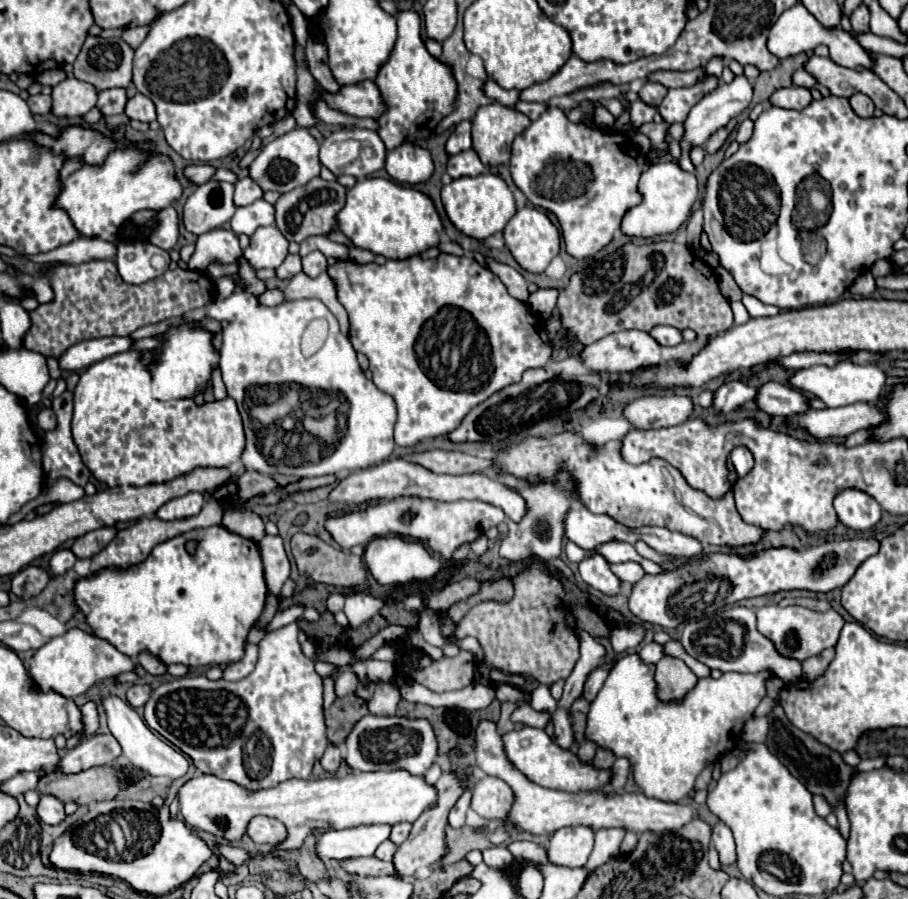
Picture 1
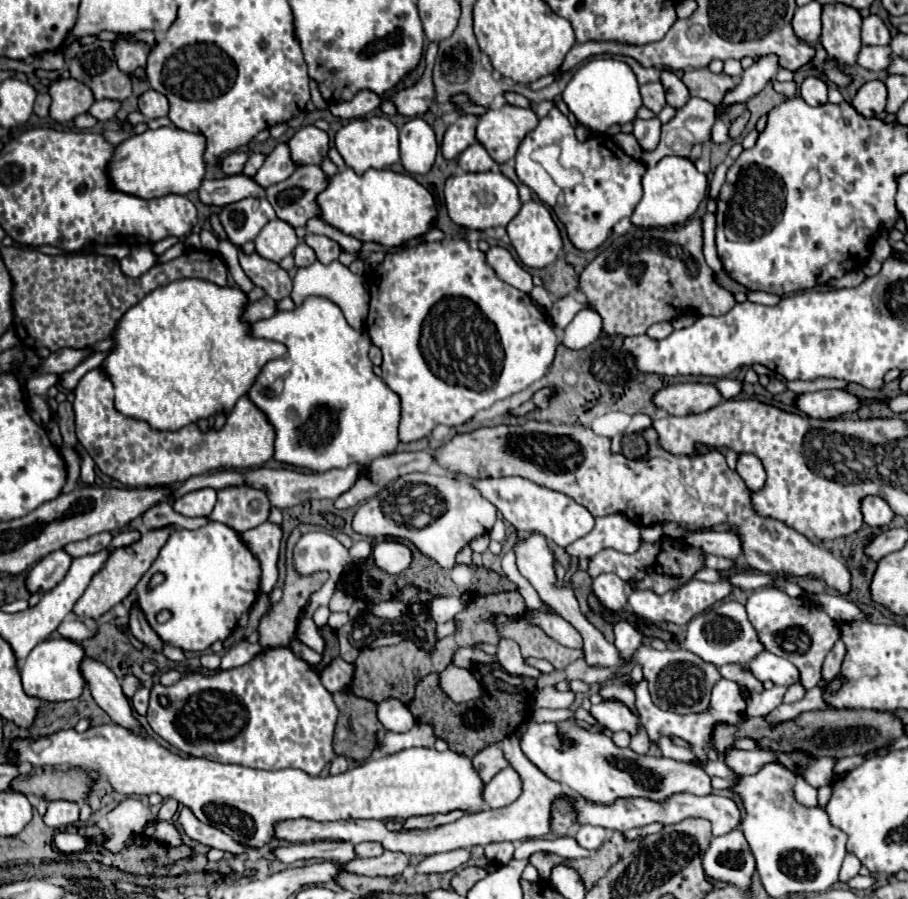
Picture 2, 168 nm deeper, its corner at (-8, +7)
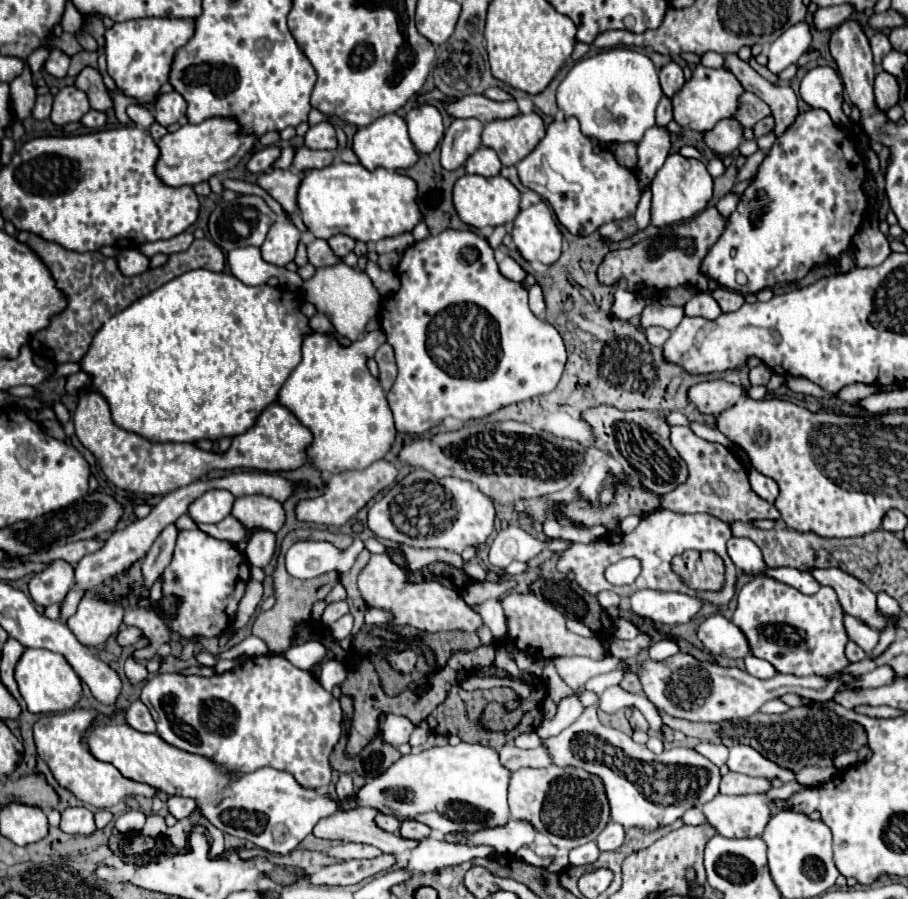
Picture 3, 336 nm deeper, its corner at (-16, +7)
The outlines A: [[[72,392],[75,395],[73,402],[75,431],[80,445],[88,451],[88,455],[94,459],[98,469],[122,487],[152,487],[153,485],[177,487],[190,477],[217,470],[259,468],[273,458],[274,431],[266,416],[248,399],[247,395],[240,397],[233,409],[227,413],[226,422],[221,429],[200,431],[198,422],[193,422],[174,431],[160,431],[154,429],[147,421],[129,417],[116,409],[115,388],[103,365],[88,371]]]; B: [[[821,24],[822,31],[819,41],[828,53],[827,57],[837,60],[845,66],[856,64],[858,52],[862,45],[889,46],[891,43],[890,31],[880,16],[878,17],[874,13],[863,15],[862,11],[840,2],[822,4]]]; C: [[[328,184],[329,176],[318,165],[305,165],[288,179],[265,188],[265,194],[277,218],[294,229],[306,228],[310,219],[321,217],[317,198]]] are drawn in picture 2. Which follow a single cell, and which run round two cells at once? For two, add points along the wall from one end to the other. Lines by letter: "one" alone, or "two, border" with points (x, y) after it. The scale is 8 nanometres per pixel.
A: one
B: two, border (863, 15), (860, 23), (860, 41), (863, 44)
C: one

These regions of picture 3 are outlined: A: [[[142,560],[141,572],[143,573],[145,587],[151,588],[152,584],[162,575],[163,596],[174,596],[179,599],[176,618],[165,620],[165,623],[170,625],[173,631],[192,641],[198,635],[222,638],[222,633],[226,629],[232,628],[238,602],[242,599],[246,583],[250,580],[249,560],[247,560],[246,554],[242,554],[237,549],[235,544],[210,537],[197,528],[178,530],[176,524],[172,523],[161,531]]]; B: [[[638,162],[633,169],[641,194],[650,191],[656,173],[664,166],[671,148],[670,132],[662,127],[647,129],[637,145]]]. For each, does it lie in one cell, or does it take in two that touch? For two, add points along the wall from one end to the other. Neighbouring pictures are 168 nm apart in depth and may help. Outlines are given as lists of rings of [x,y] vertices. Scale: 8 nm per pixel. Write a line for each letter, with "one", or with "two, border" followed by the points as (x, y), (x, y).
A: two, border (180, 530), (177, 534), (172, 558), (161, 574)
B: one

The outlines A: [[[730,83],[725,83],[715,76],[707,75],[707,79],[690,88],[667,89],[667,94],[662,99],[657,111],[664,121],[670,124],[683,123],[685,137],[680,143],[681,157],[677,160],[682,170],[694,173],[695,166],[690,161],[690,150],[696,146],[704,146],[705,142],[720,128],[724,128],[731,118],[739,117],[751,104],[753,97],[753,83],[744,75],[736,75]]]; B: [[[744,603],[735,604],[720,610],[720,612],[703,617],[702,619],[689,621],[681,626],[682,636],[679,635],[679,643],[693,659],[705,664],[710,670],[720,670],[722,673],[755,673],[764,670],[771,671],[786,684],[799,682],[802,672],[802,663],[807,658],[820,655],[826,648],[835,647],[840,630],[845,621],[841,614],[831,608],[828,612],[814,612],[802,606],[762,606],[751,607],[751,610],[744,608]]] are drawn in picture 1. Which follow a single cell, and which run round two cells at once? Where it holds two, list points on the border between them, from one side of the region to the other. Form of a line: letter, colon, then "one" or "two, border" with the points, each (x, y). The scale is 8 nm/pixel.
A: two, border (720, 80), (714, 88), (706, 93), (689, 110), (683, 122)
B: two, border (755, 608), (756, 629), (771, 641), (778, 654), (786, 658), (797, 659), (801, 663)

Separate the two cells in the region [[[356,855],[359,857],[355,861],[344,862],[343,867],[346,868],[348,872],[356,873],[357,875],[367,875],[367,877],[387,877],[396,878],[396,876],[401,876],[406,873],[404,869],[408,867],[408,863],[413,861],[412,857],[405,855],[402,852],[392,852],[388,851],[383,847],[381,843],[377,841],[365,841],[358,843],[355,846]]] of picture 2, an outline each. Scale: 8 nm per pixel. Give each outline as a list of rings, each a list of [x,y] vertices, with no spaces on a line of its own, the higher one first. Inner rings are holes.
[[[365,841],[362,843],[358,843],[355,846],[356,855],[359,858],[372,858],[378,857],[380,854],[387,851],[385,847],[381,843],[377,841]]]
[[[384,851],[378,857],[358,858],[355,861],[344,862],[343,867],[348,872],[367,877],[396,878],[406,873],[404,869],[408,863],[413,861],[412,857],[402,852]]]

